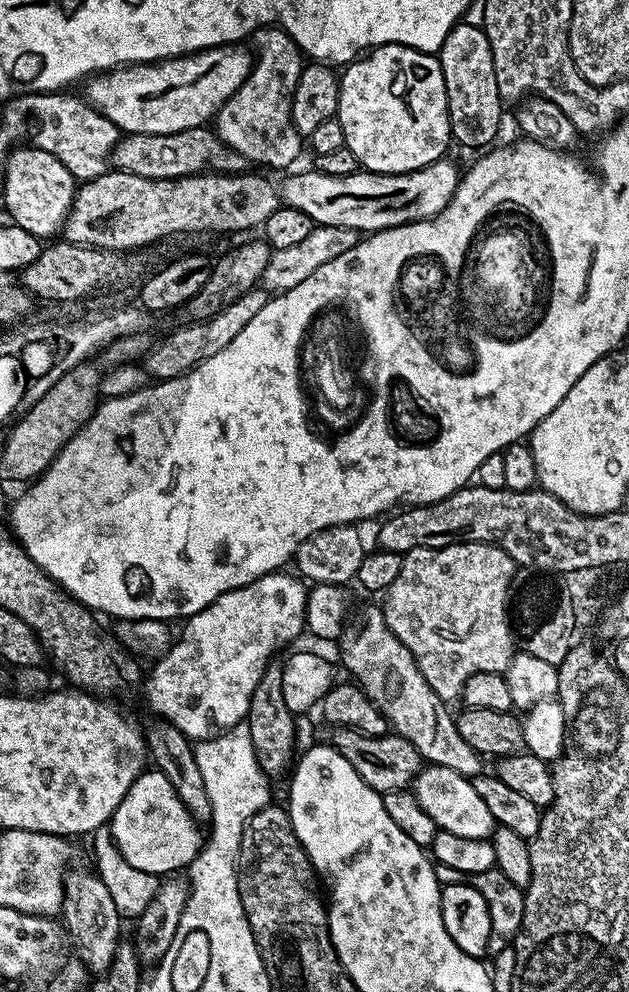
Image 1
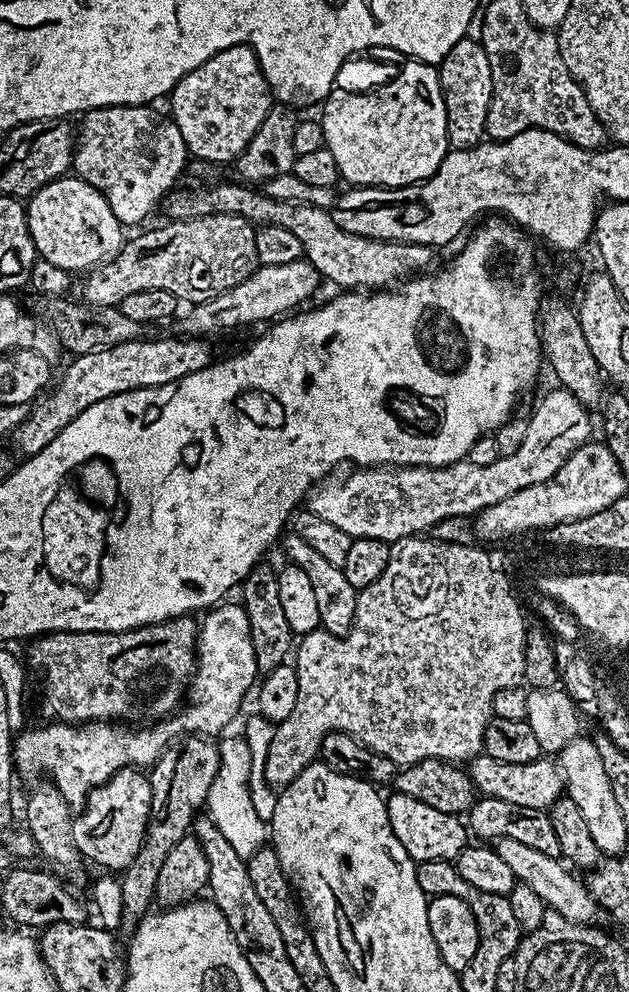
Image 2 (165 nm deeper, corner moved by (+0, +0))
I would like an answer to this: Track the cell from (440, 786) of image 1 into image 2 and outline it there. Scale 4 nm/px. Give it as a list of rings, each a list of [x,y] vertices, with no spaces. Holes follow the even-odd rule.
[[[499,837],[494,844],[498,856],[505,860],[514,871],[519,883],[526,884],[542,898],[549,909],[552,908],[556,914],[563,919],[573,921],[581,926],[588,926],[598,913],[596,897],[576,876],[571,876],[559,863],[557,857],[550,854],[542,854],[542,850],[531,849],[530,846],[523,845],[512,838]]]

